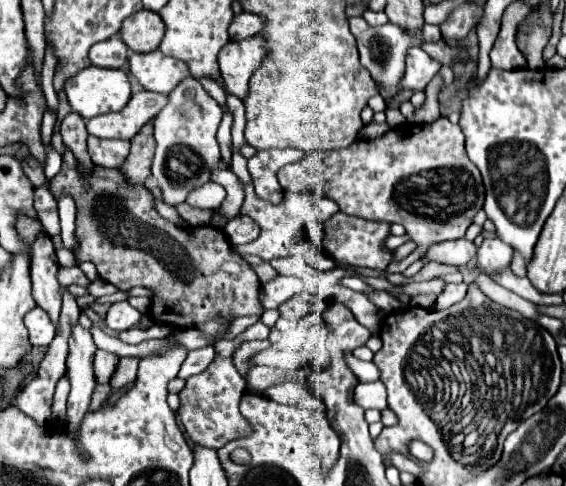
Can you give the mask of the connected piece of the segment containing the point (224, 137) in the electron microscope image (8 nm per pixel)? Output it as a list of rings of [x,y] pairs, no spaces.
[[[225,107],[223,108],[223,117],[217,131],[217,140],[220,145],[222,158],[227,162],[227,167],[231,167],[231,128],[233,124],[233,115]]]

